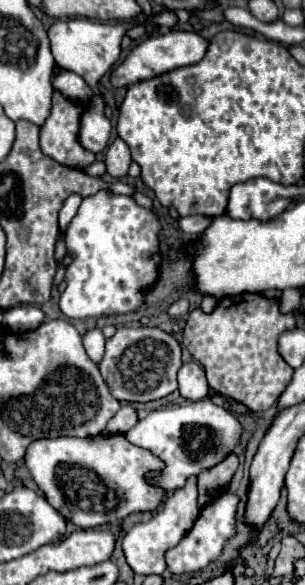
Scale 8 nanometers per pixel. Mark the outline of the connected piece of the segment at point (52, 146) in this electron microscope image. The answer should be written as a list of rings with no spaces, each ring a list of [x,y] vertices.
[[[56,91],[52,95],[52,111],[40,127],[42,153],[74,169],[86,169],[96,159],[96,155],[92,151],[86,151],[76,139],[82,111],[84,105],[72,103]]]

